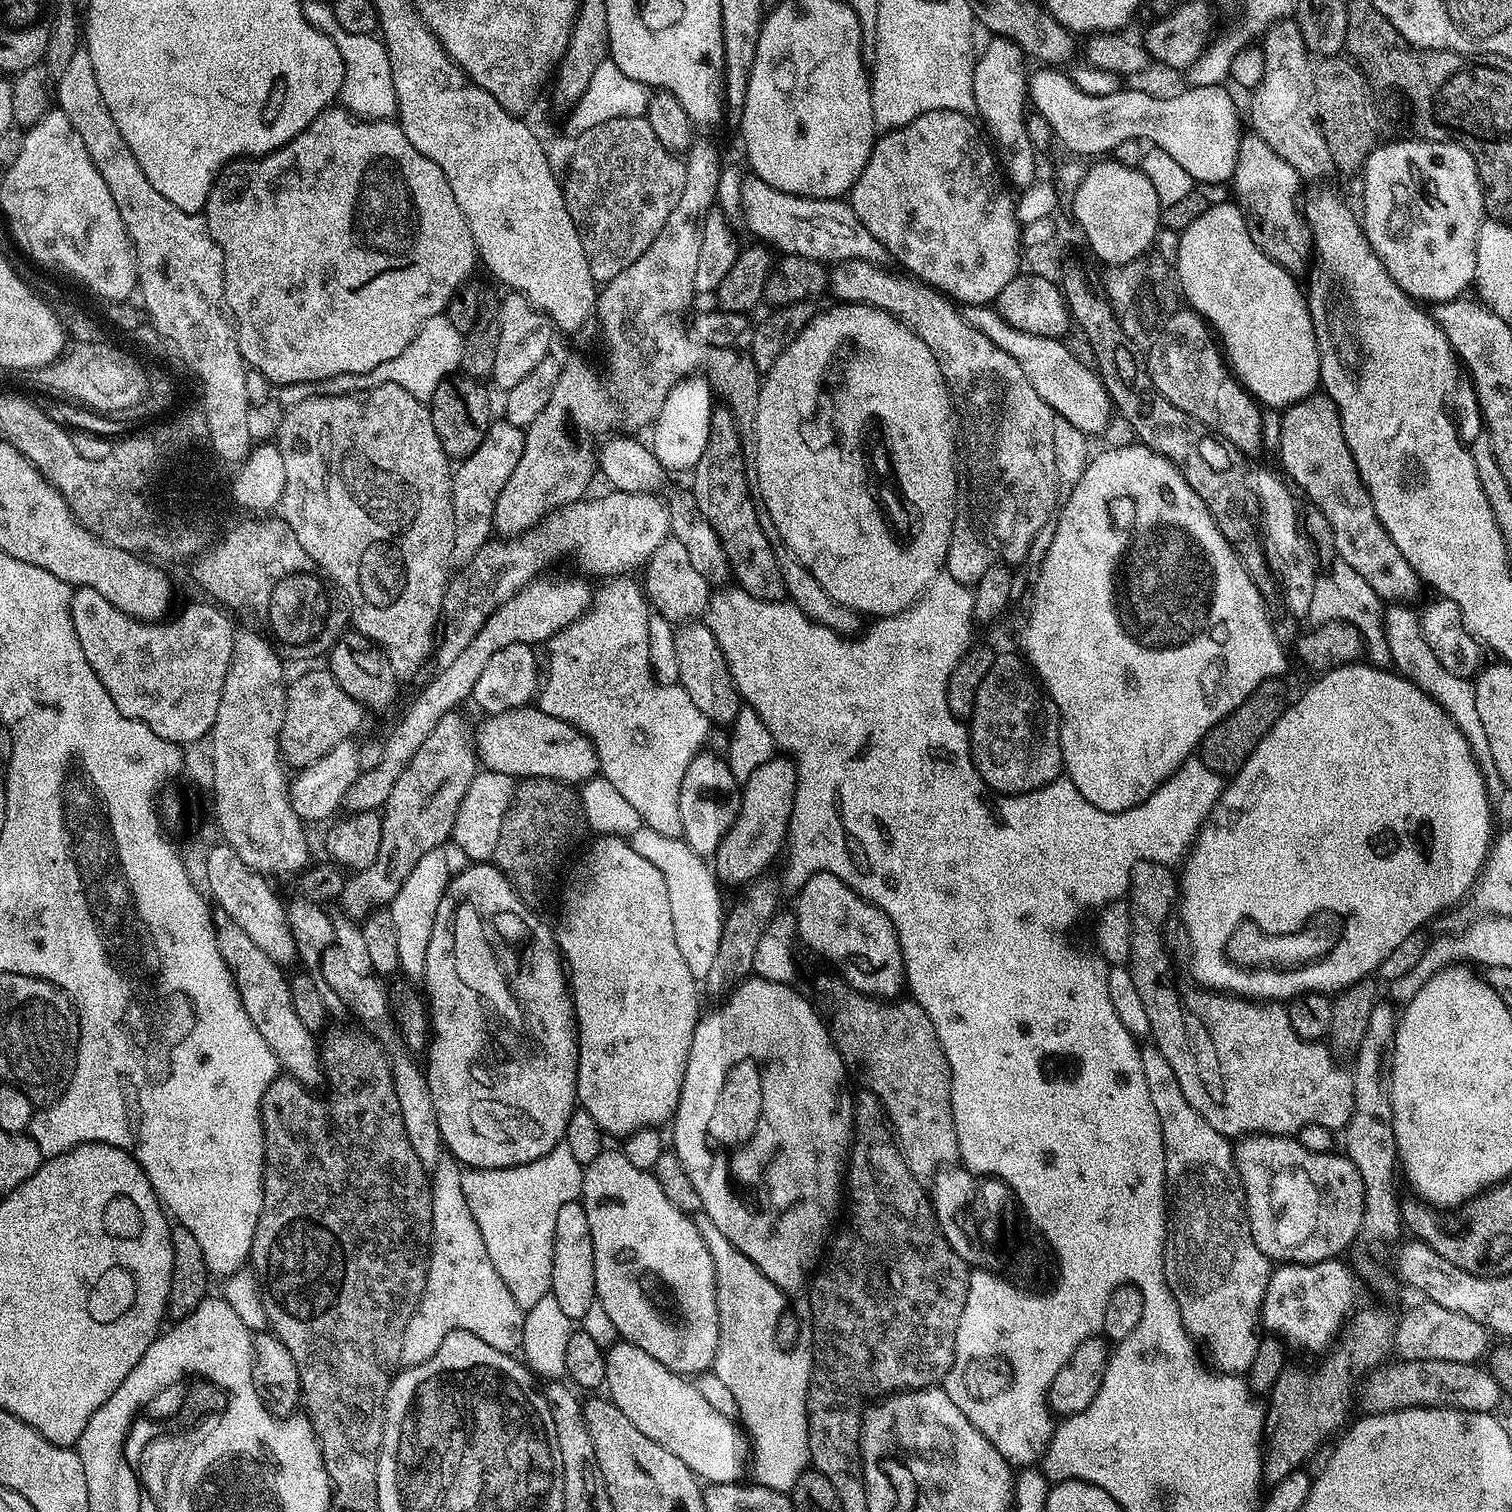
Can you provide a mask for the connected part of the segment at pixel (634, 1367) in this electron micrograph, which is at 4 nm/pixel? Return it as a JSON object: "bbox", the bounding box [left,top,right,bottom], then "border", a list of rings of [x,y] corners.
{"bbox":[606,1342,750,1484],"border":[[[616,1342],[607,1349],[606,1362],[606,1392],[613,1404],[646,1434],[658,1446],[670,1450],[670,1454],[678,1457],[690,1471],[701,1481],[708,1484],[734,1484],[745,1475],[746,1465],[750,1460],[750,1440],[742,1431],[736,1420],[726,1418],[726,1414],[718,1414],[714,1406],[698,1394],[695,1383],[691,1379],[671,1372],[658,1358],[650,1358],[646,1350],[638,1350],[638,1346],[627,1342]]]}

